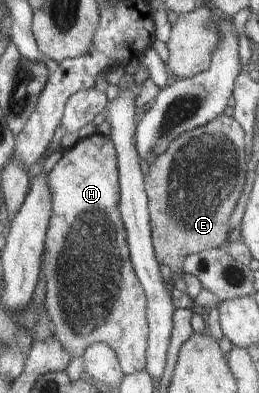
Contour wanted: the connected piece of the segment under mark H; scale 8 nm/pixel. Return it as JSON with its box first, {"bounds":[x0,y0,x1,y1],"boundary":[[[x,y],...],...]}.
{"bounds":[41,132,149,375],"boundary":[[[98,132],[84,139],[79,139],[78,142],[68,151],[63,152],[62,158],[54,169],[47,174],[45,178],[51,194],[51,215],[49,225],[45,236],[45,247],[41,256],[41,270],[44,271],[44,281],[46,282],[46,303],[45,307],[50,316],[51,337],[58,341],[62,350],[71,358],[83,357],[86,349],[103,342],[110,345],[110,348],[116,353],[119,360],[120,368],[125,375],[134,374],[145,370],[146,366],[146,351],[147,351],[147,336],[149,328],[147,325],[146,311],[147,302],[141,284],[138,282],[135,275],[133,264],[130,258],[129,246],[127,243],[127,232],[124,223],[121,219],[119,211],[120,191],[119,191],[119,172],[117,152],[115,151],[112,139],[110,136],[104,136]]]}

